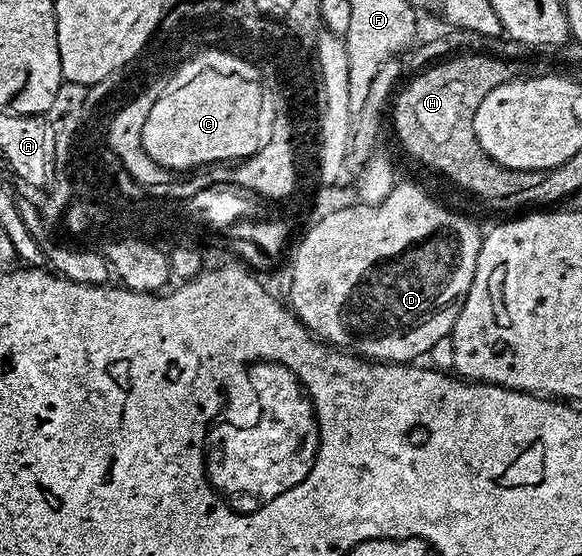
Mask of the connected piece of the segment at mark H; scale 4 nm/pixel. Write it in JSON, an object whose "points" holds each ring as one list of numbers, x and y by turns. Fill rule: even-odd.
{"points":[[459,53,428,66,403,92,394,96,395,135,415,159,452,179,463,191,491,201,491,159,481,149,473,129,477,105,499,83,516,78,511,63,488,53]]}

